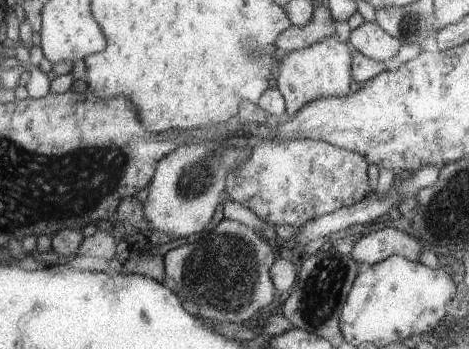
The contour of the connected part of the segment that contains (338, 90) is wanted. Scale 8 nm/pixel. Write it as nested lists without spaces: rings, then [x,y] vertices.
[[[326,36],[308,47],[292,50],[278,63],[276,89],[285,101],[285,111],[291,118],[304,104],[326,96],[347,96],[350,81],[350,51],[346,43],[334,36]]]

